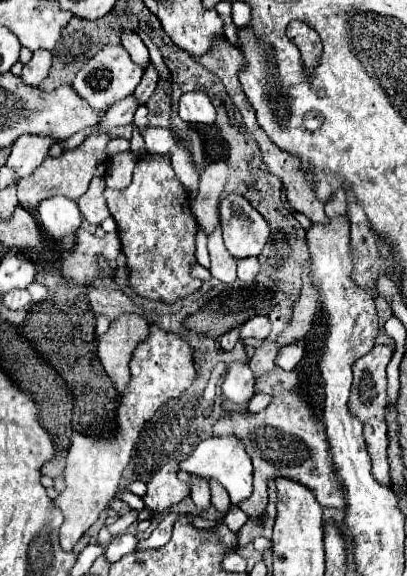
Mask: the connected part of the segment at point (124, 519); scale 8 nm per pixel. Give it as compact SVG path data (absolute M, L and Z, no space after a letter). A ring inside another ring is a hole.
M130 511L130 513L118 517L112 525L106 525L106 527L112 531L112 535L118 535L118 533L124 533L132 523L136 523L136 517L138 517L138 511Z

